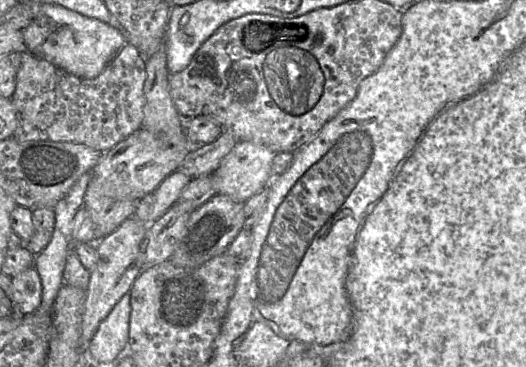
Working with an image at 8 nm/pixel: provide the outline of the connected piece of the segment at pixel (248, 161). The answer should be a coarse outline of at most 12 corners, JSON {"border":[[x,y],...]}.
{"border":[[237,142],[211,174],[216,194],[246,202],[272,180],[275,154]]}

